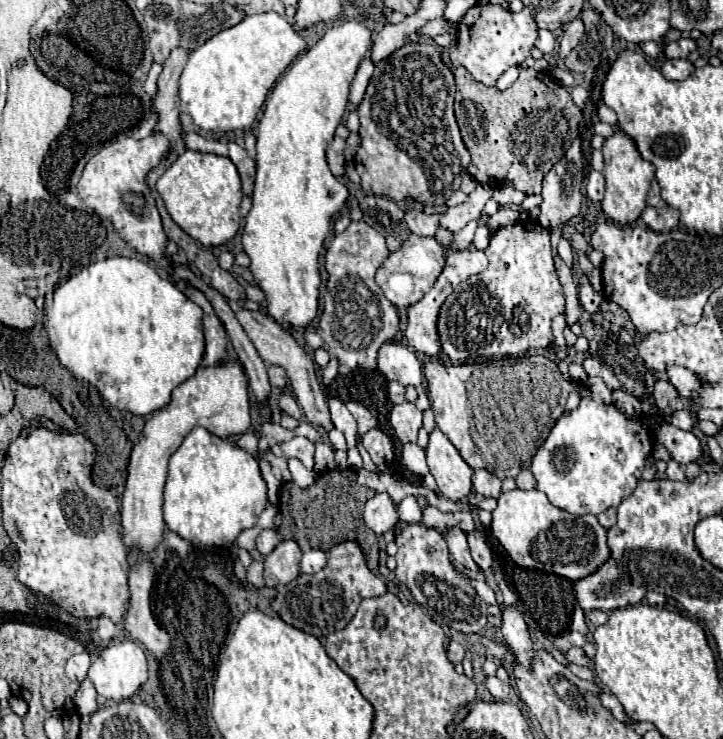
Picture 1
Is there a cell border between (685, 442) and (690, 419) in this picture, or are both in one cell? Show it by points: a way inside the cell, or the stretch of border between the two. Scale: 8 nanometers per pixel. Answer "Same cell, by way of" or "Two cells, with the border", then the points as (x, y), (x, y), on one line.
Two cells, with the border (668, 420), (672, 425), (675, 425), (675, 427), (677, 427), (678, 429), (683, 429), (684, 431), (692, 431)

